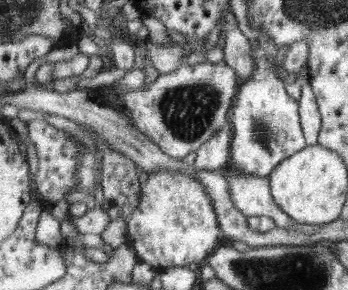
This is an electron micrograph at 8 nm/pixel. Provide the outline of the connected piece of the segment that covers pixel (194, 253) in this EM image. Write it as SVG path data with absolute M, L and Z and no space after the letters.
M160 170L148 174L146 182L142 185L142 201L127 223L129 242L135 247L139 260L158 269L186 267L191 262L201 265L219 246L221 240L221 227L212 200L200 180L192 176L190 171Z

